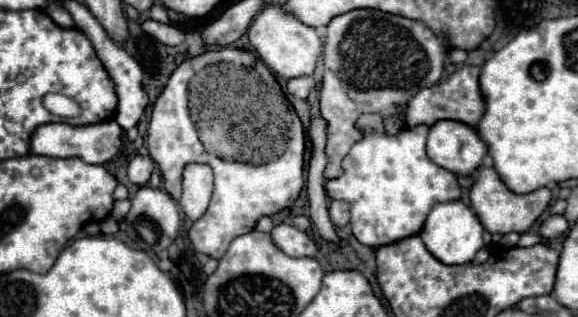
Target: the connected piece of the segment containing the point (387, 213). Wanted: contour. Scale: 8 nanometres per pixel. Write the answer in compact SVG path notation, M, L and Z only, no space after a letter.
M363 114L357 120L357 126L365 132L363 140L357 142L349 154L343 158L343 176L335 180L327 180L327 194L333 200L347 200L351 204L351 228L353 236L371 248L379 248L385 244L393 244L407 236L419 234L429 210L437 202L449 202L461 198L461 188L453 172L437 166L425 154L425 138L429 128L425 124L405 128L397 136L387 136L383 130L383 120L379 114Z

